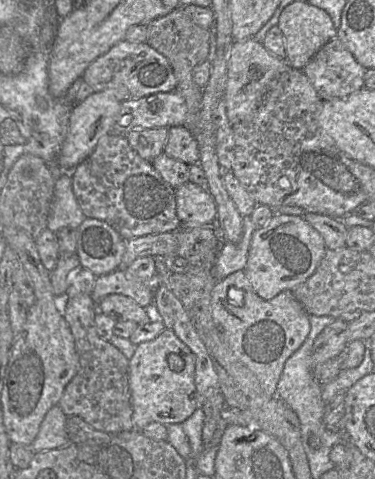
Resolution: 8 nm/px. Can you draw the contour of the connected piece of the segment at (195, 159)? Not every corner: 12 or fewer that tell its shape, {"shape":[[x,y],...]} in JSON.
{"shape":[[168,129],[164,152],[187,165],[199,163],[195,135]]}

